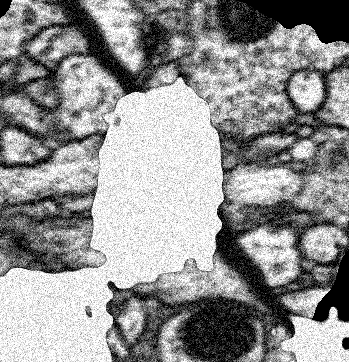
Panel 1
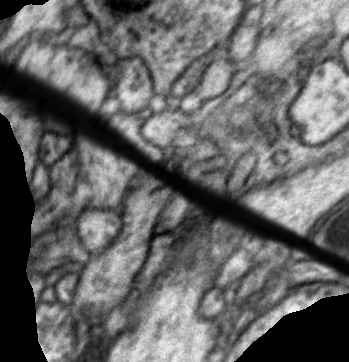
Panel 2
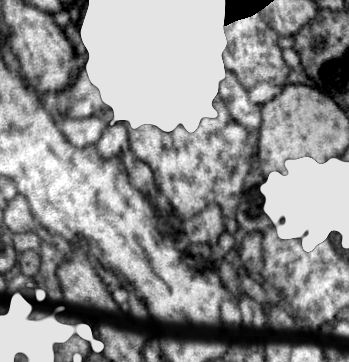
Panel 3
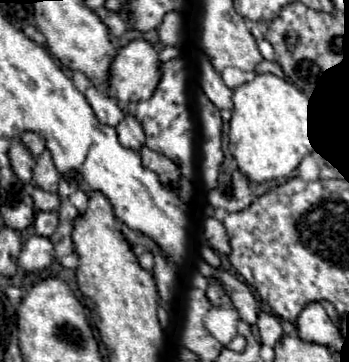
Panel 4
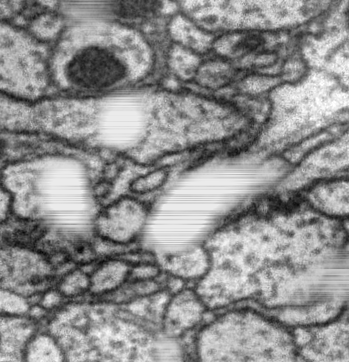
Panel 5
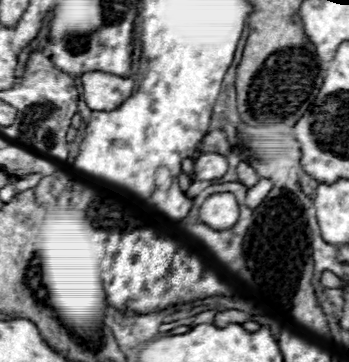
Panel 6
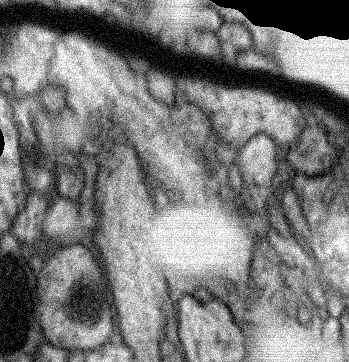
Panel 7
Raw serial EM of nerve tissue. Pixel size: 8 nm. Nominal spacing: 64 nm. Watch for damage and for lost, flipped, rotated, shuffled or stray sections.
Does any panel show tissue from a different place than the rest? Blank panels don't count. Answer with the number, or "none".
6

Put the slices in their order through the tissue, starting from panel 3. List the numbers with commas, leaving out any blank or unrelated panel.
3, 4, 7, 5, 2, 1

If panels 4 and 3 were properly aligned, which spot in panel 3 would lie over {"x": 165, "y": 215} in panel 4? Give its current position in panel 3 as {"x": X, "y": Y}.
{"x": 142, "y": 243}

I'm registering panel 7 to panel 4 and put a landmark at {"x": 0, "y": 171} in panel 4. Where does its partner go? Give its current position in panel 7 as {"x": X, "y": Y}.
{"x": 23, "y": 136}

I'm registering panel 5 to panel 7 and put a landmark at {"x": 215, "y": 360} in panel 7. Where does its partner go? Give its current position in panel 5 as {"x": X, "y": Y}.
{"x": 18, "y": 189}

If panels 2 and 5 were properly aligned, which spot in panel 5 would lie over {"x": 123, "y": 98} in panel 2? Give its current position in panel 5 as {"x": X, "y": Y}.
{"x": 197, "y": 313}

